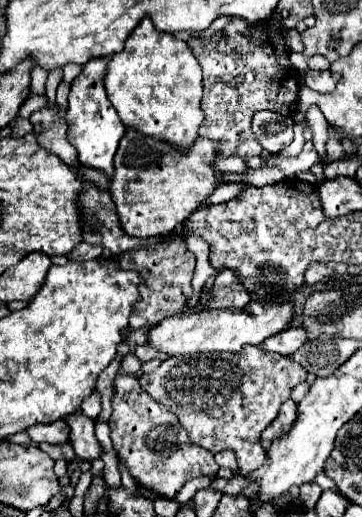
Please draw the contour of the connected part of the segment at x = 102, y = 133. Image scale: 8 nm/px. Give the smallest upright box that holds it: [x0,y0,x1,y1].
[65,58,127,178]

